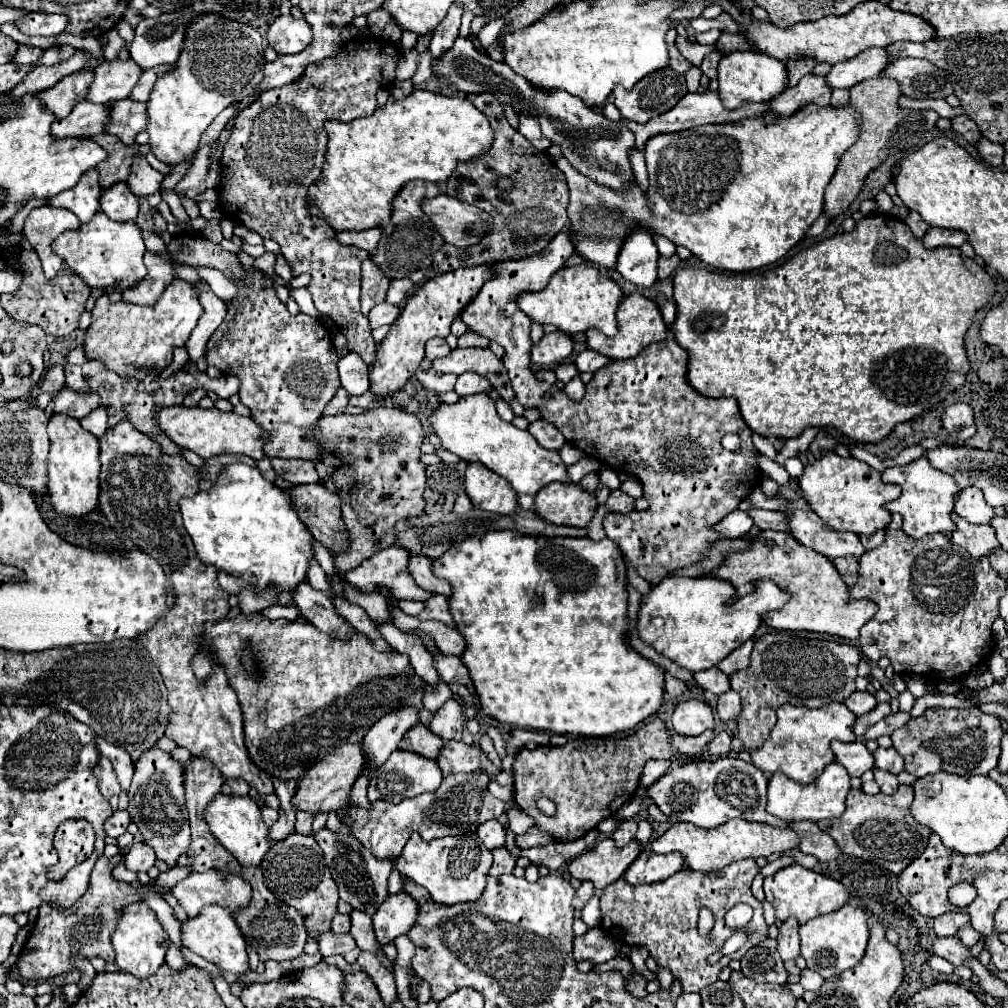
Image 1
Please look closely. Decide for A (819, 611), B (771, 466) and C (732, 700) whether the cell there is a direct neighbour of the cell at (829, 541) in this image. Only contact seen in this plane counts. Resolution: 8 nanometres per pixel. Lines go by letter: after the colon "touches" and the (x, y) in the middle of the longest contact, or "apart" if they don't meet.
A: touches (807, 547)
B: touches (786, 484)
C: apart

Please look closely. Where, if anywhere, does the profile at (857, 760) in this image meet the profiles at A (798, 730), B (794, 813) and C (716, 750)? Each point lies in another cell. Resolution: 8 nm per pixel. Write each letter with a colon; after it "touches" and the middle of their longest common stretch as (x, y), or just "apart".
A: touches (838, 740)
B: touches (844, 767)
C: apart

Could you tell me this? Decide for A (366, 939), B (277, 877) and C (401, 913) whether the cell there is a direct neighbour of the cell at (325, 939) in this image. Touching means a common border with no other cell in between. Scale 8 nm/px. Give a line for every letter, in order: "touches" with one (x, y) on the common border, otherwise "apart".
A: touches (353, 938)
B: touches (322, 932)
C: apart

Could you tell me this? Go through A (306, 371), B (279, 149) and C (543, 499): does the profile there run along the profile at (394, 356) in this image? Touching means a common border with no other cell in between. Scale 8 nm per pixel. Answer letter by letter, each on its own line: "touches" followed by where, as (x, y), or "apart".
A: apart
B: touches (375, 357)
C: apart

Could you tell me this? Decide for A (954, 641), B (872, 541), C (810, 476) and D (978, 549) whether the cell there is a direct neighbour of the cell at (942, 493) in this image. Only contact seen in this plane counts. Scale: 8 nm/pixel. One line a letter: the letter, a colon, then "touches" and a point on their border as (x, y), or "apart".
A: touches (912, 536)
B: apart
C: touches (894, 498)
D: touches (953, 522)

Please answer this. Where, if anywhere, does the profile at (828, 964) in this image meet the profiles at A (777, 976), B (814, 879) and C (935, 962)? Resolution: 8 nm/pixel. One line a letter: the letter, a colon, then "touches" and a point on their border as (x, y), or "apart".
A: apart
B: touches (826, 912)
C: apart

